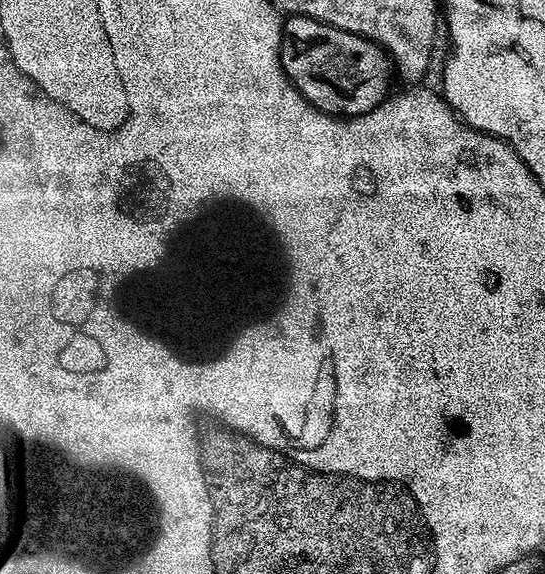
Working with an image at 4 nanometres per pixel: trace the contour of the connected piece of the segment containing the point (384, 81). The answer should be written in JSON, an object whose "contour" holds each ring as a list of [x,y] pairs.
{"contour":[[[288,16],[283,22],[283,69],[287,77],[299,88],[299,93],[323,115],[338,115],[344,119],[373,113],[389,96],[387,88],[393,81],[391,58],[376,41],[349,31],[341,31],[332,25],[321,23],[312,17]]]}

